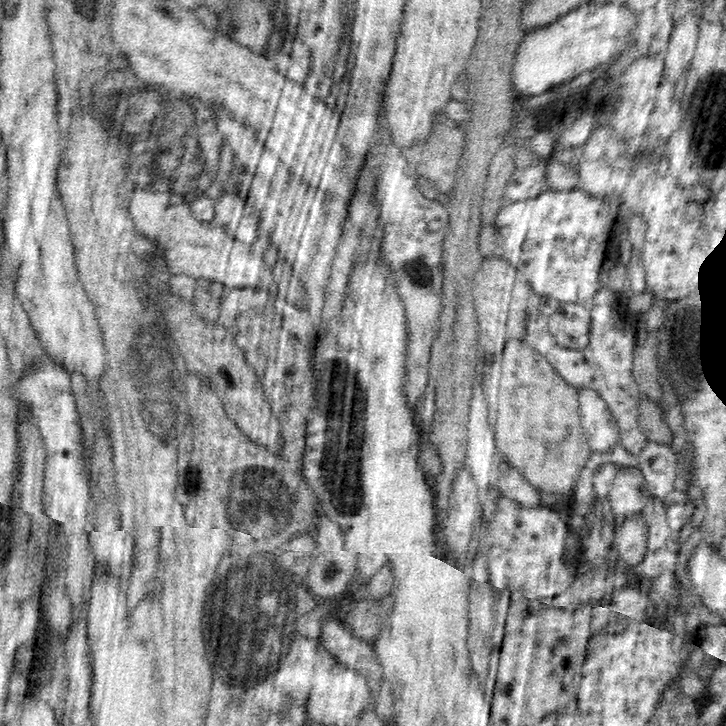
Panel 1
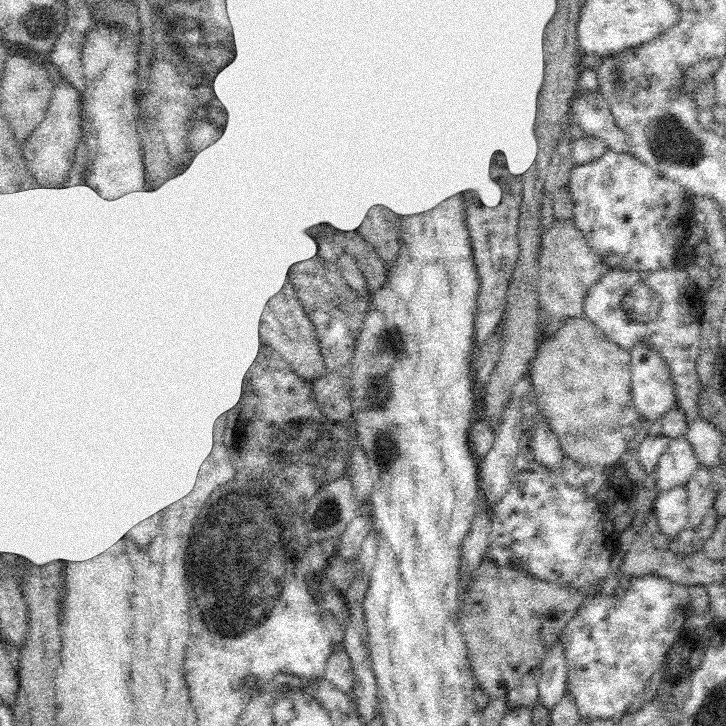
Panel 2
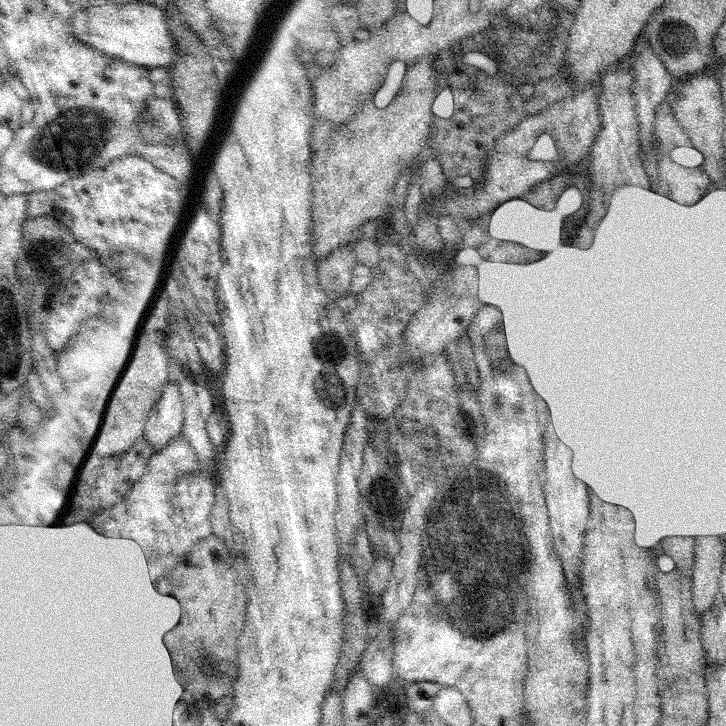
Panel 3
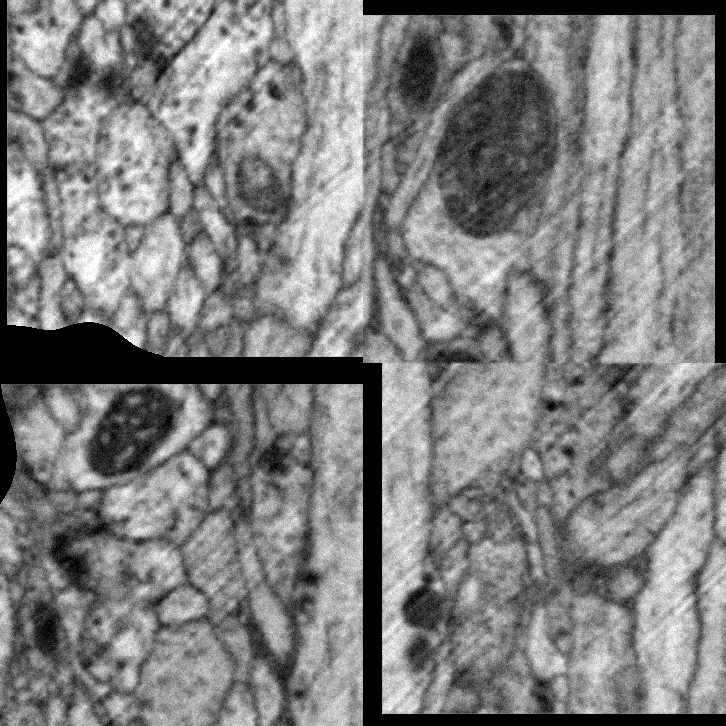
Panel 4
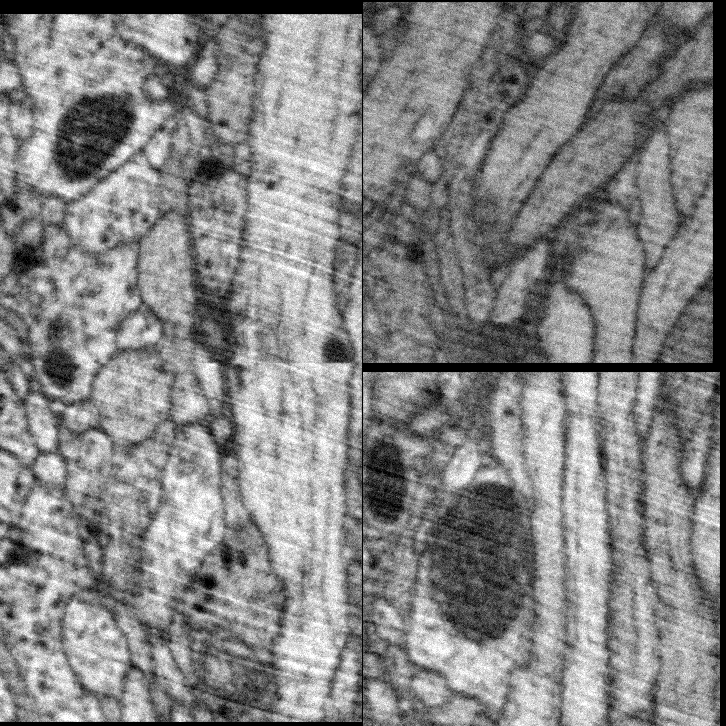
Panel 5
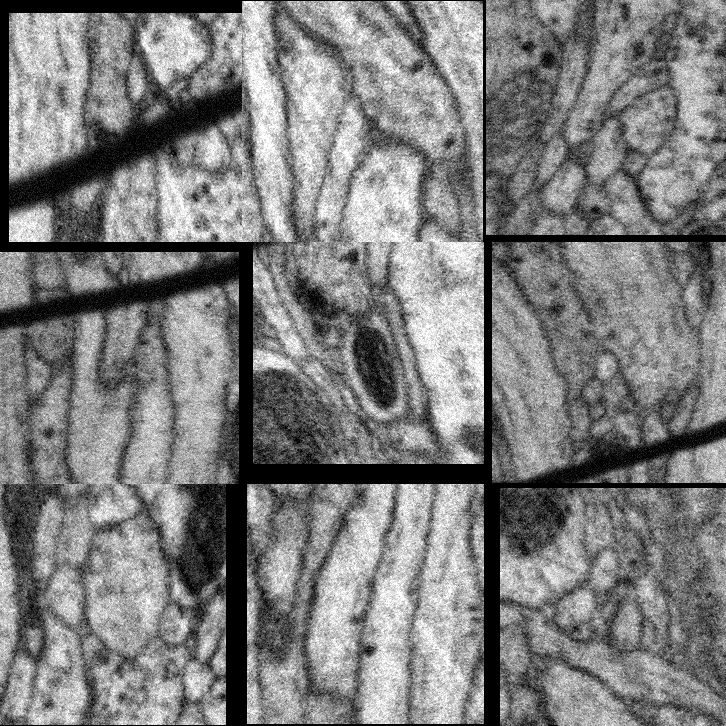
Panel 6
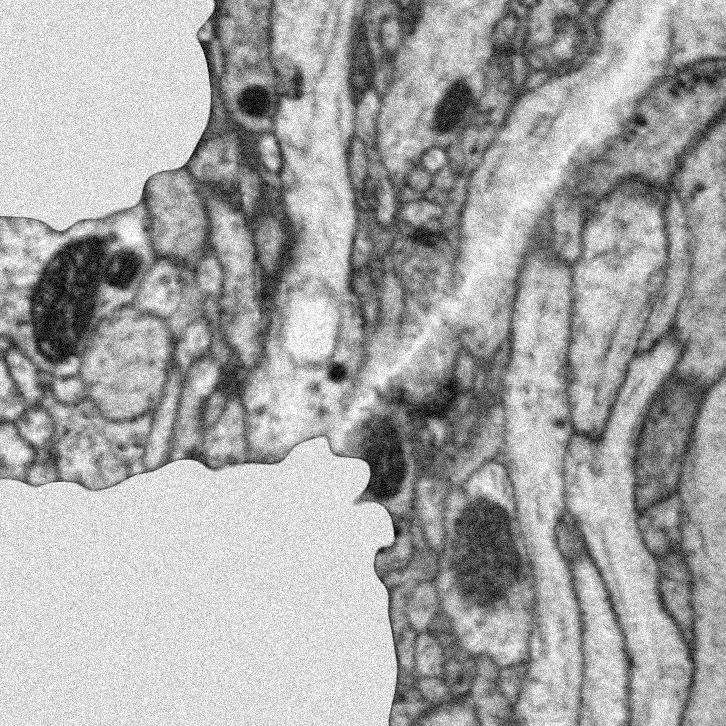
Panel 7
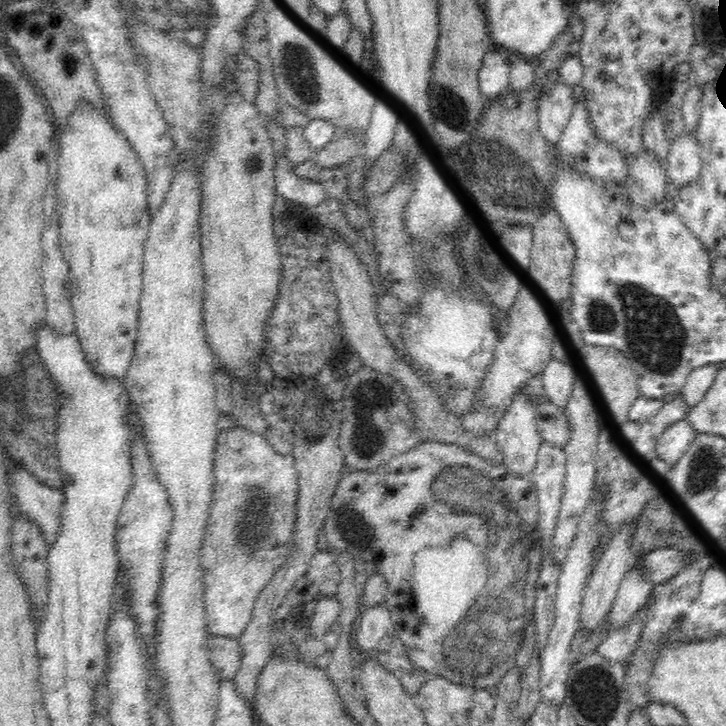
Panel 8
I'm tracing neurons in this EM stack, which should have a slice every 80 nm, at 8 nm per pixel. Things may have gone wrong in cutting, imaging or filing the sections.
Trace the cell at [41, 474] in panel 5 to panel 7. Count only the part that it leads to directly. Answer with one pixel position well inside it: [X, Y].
[35, 427]

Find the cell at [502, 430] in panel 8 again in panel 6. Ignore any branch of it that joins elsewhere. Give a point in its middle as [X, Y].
[16, 705]

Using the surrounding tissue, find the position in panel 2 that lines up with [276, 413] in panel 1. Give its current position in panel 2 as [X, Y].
[333, 366]

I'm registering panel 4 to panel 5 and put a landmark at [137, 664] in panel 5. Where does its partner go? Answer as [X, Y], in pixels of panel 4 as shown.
[168, 179]

